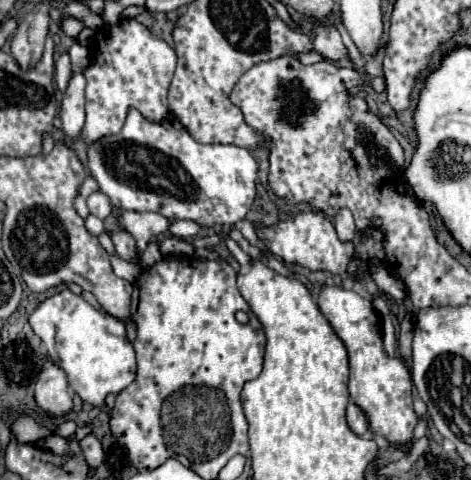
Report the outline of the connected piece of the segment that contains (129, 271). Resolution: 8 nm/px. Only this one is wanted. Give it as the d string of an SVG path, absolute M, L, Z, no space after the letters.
M112 256L110 262L112 262L114 274L116 274L118 278L122 278L122 280L128 280L128 282L134 282L134 280L140 276L140 272L142 272L142 268L140 268L138 262L122 260L120 256Z

